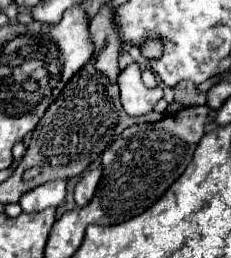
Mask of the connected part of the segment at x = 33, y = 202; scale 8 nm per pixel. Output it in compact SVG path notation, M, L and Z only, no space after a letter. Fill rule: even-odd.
M53 180L45 182L29 192L25 192L19 200L23 212L41 212L51 206L59 206L65 200L65 180Z

